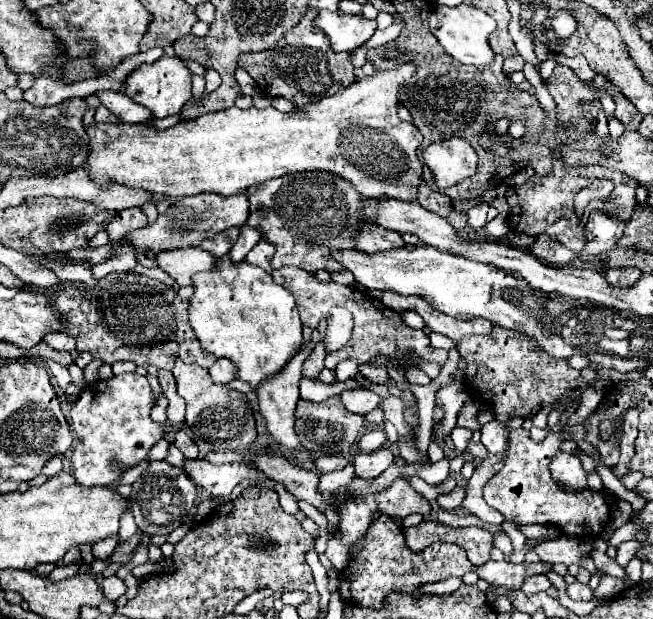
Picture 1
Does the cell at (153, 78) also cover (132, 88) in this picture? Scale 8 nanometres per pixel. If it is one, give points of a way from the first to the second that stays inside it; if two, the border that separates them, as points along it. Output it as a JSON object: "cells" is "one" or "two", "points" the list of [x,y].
{"cells":"one","points":[[140,80]]}

